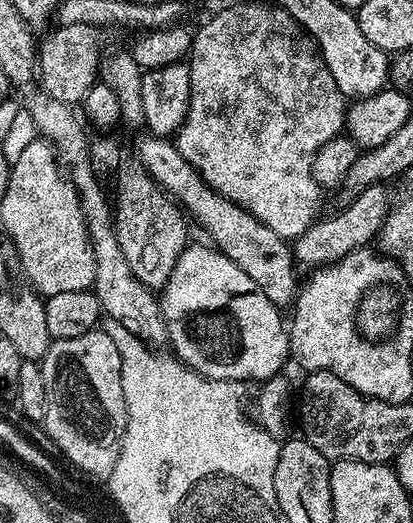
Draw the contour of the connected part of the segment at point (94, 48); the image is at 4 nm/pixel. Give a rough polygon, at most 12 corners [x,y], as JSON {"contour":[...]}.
{"contour":[[57,26],[40,39],[39,85],[77,104],[98,81],[102,27]]}

